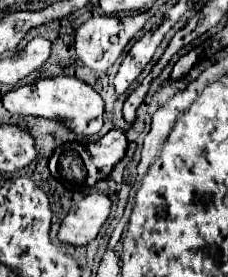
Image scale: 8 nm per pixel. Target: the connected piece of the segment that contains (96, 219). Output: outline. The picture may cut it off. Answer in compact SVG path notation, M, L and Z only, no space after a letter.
M93 191L75 203L59 229L59 241L65 245L85 245L93 241L107 221L111 211L111 199L103 191Z

